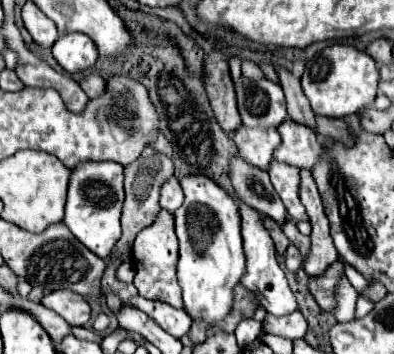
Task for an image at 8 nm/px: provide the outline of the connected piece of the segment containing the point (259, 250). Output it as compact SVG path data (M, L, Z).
M240 203L240 215L242 215L242 239L244 239L244 255L246 255L246 277L242 279L242 285L246 285L246 289L256 293L258 301L266 307L270 315L288 315L296 311L296 299L288 287L284 271L276 261L272 237L262 227L258 211L250 209L246 203Z

